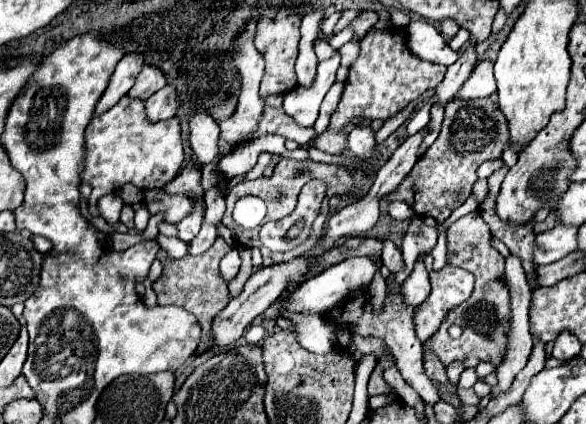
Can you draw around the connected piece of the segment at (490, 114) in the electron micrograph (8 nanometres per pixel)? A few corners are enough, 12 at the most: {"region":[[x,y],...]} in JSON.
{"region":[[497,94],[451,100],[437,140],[385,200],[443,222],[509,128]]}

